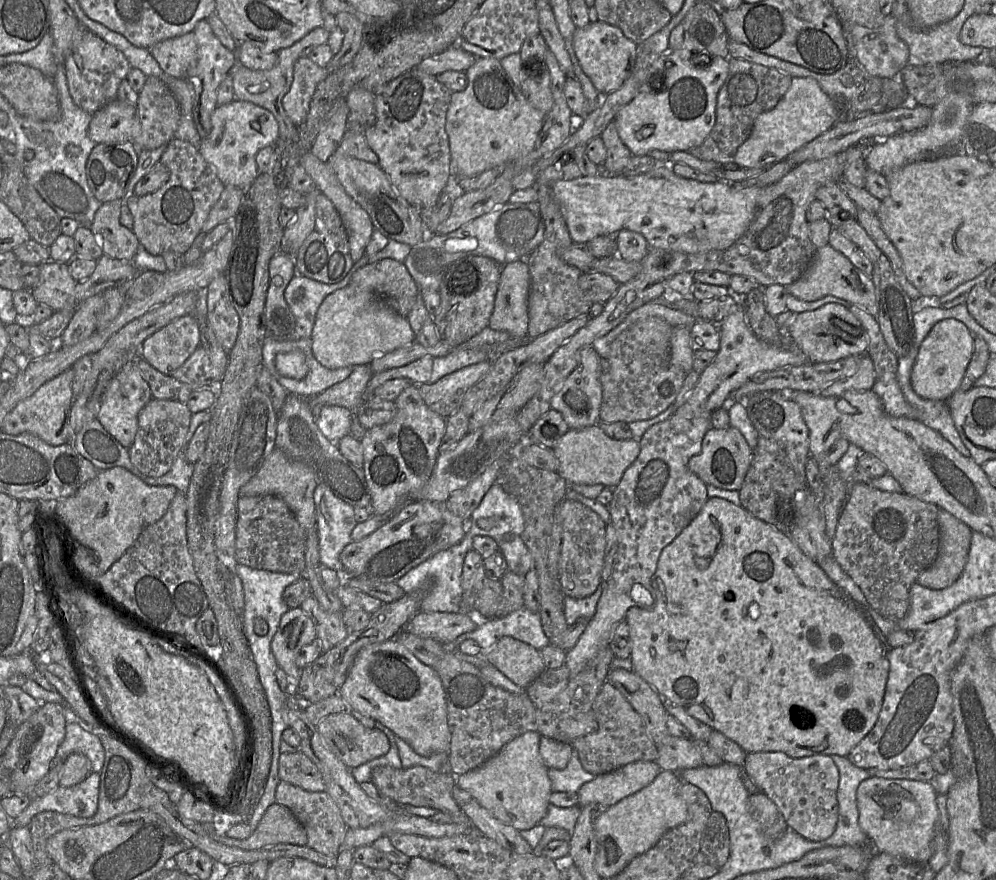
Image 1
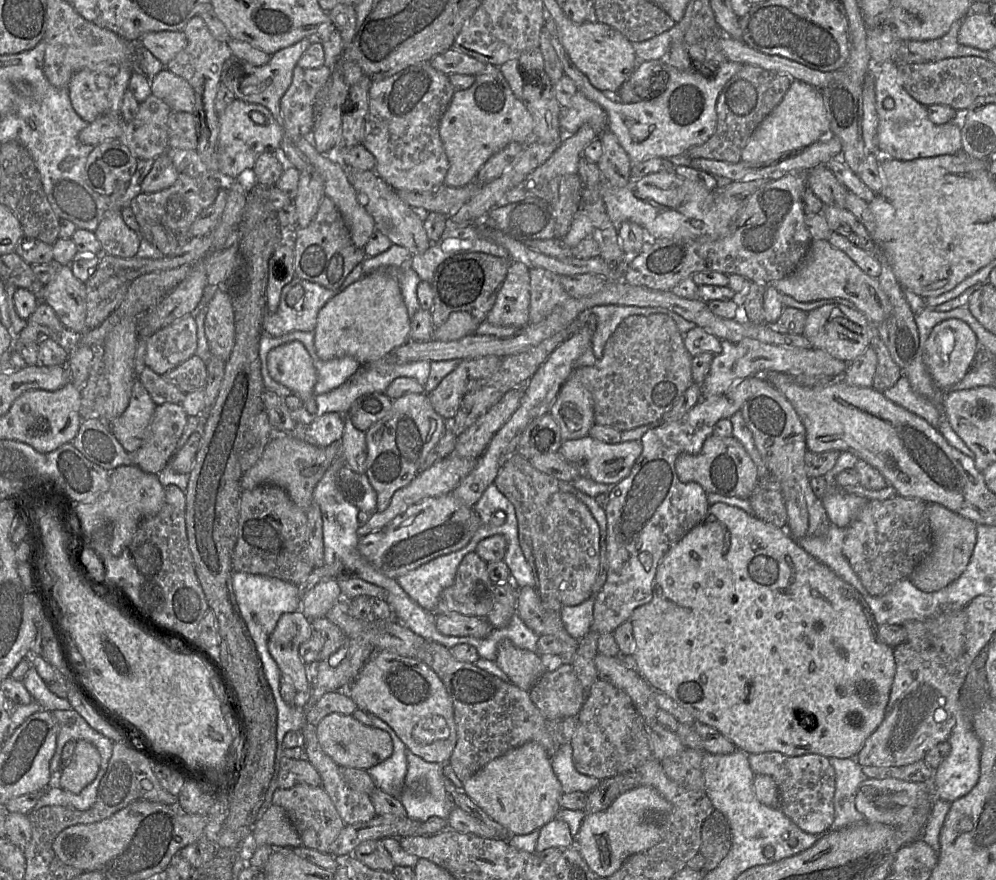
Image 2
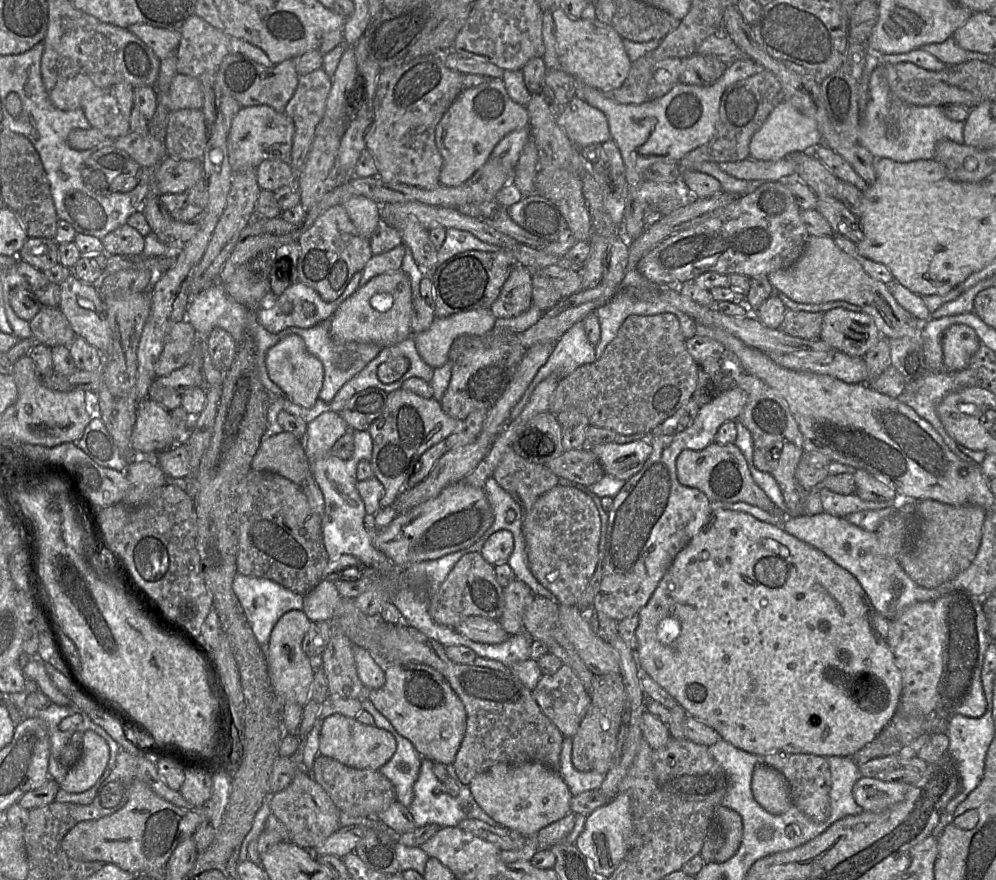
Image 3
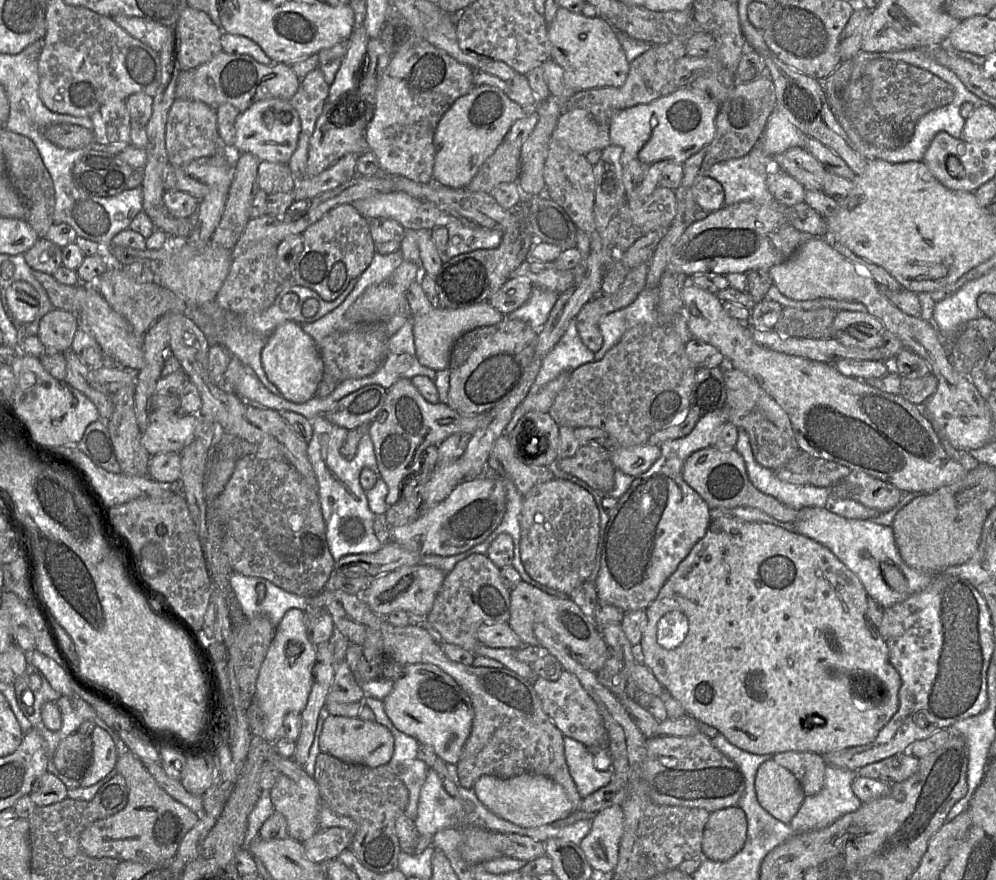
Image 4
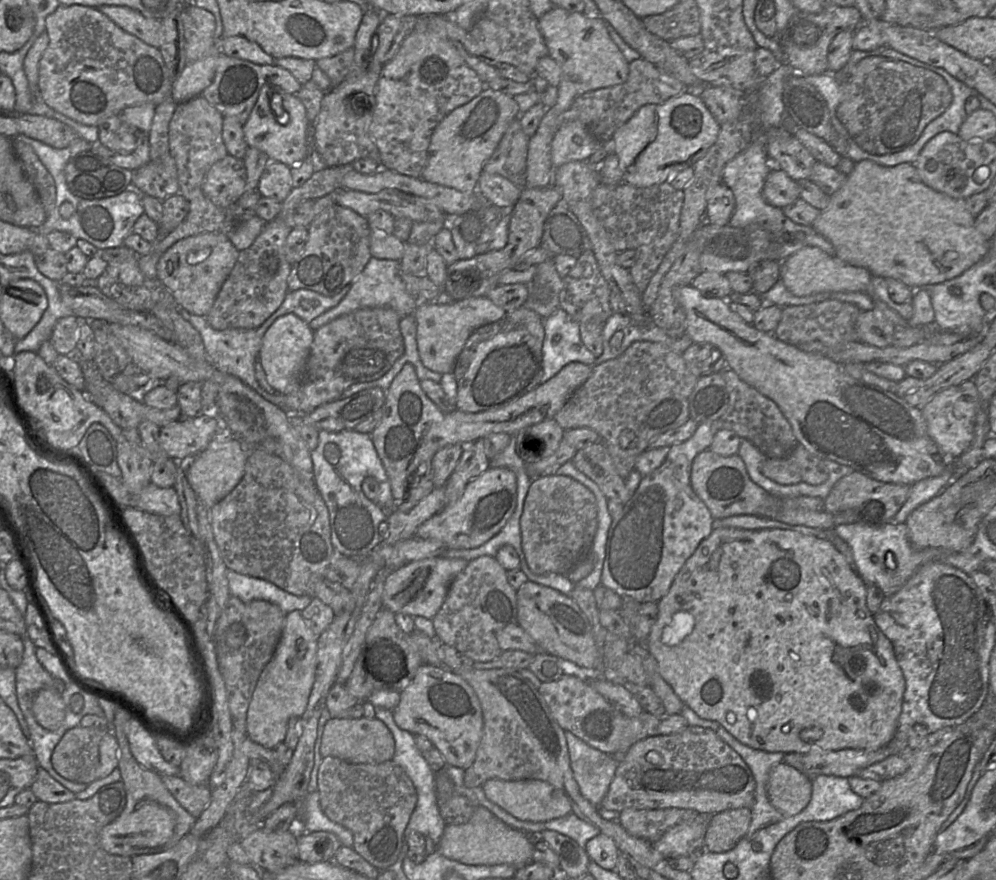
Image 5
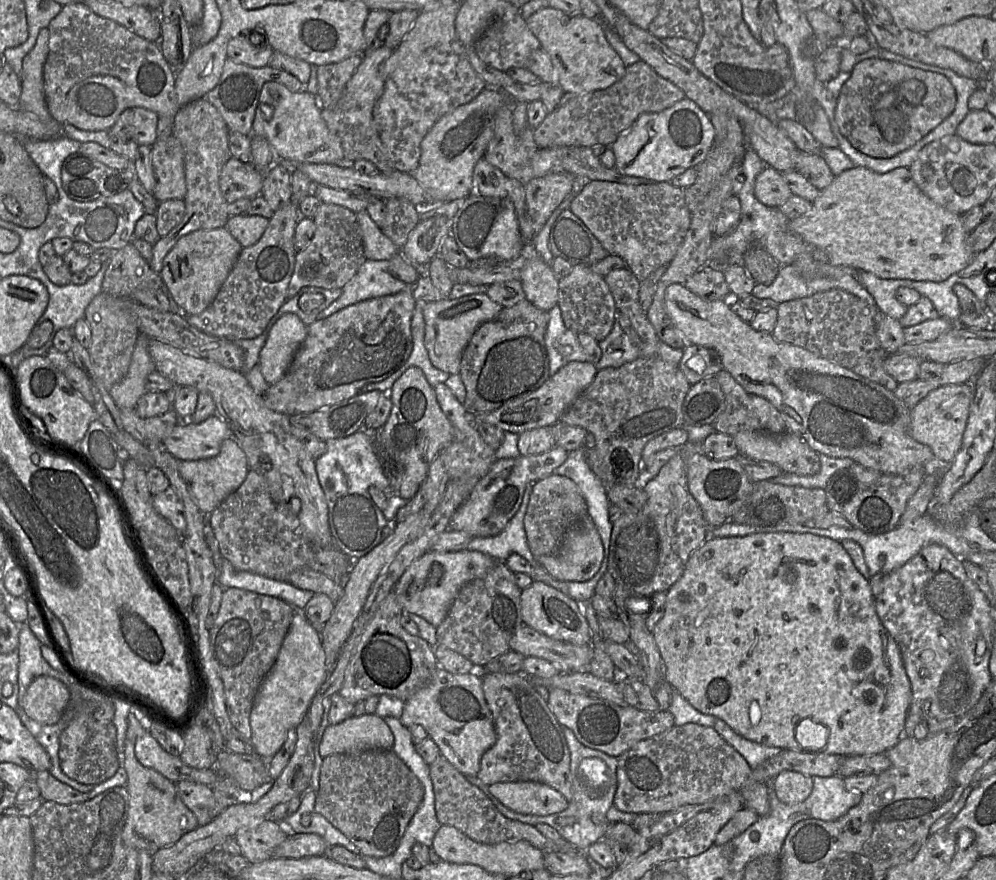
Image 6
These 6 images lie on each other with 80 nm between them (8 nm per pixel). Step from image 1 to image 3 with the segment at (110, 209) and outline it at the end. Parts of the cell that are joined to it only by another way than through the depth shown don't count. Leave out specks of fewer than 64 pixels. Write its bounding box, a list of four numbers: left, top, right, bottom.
[101,224,145,256]

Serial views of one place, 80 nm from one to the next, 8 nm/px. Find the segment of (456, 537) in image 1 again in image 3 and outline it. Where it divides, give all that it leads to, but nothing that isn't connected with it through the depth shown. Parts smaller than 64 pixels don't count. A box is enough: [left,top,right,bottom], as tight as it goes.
[372,482,494,569]

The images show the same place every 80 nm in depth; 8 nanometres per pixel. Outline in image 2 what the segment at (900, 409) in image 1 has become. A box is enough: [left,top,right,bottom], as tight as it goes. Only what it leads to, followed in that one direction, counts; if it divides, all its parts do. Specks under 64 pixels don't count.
[883,375,940,428]

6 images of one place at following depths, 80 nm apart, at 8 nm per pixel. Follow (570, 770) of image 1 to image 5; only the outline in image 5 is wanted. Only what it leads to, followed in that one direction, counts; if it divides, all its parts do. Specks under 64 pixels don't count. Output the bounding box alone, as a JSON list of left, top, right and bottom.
[564,731,618,806]

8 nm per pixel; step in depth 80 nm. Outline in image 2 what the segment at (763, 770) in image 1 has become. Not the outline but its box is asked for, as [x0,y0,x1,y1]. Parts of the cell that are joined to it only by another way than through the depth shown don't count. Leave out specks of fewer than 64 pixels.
[748,751,836,834]

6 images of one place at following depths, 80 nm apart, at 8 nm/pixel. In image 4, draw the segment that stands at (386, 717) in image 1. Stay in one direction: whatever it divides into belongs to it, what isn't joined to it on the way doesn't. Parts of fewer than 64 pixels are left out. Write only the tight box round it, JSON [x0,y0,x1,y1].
[382,664,474,763]

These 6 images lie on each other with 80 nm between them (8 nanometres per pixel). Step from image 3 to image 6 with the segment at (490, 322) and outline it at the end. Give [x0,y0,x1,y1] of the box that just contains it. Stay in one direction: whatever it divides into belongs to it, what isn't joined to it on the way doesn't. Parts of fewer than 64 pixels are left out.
[421,294,503,374]

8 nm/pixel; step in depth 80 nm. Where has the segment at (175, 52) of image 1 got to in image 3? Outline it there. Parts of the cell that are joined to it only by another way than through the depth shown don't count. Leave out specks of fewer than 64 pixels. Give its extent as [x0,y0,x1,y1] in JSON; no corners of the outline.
[126,24,181,60]

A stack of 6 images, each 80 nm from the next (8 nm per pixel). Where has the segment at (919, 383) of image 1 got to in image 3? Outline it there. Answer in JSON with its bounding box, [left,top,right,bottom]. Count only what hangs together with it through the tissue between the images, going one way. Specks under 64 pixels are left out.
[942,324,980,372]

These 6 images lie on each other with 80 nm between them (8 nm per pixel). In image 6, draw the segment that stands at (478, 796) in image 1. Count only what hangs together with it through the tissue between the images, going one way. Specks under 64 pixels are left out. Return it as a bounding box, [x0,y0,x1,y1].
[489,781,569,814]

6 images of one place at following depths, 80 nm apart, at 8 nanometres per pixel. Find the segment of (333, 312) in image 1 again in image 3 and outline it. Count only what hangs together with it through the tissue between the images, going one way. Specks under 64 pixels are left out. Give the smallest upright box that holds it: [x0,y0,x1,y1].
[330,269,412,348]

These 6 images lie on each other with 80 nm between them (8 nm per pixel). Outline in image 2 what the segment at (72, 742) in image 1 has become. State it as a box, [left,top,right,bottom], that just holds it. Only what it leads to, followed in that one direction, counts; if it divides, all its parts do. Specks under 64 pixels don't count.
[50,710,114,784]

